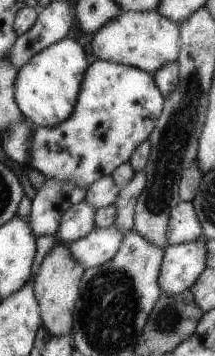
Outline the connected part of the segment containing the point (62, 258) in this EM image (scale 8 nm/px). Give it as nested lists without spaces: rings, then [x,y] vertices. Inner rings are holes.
[[[57,242],[45,254],[40,264],[40,270],[35,274],[34,292],[38,299],[40,318],[42,319],[43,327],[48,328],[49,332],[54,336],[64,336],[64,334],[71,336],[72,313],[76,300],[78,300],[80,280],[84,271],[84,266],[80,266],[72,258],[72,252],[70,252],[68,244]]]

